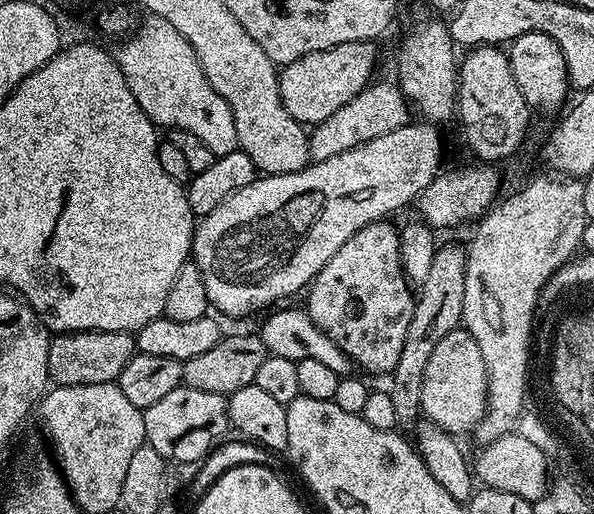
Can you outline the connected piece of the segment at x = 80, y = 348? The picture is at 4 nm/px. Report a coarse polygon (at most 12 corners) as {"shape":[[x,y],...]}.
{"shape":[[126,330],[56,334],[57,386],[116,382],[137,353]]}

